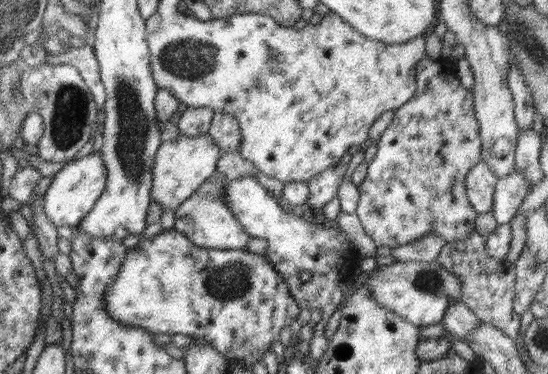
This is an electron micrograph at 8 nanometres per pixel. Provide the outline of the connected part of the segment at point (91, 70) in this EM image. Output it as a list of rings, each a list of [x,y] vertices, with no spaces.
[[[91,39],[86,40],[83,47],[77,49],[69,48],[62,54],[49,54],[45,60],[47,65],[69,64],[79,71],[81,78],[95,101],[99,114],[104,113],[104,103],[106,101],[106,92],[101,80],[99,64],[94,53],[94,47]]]

